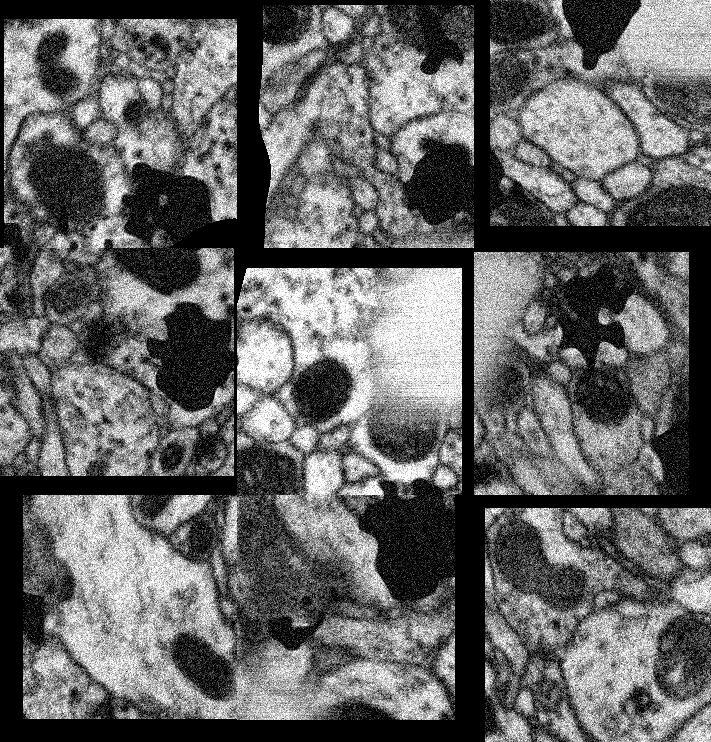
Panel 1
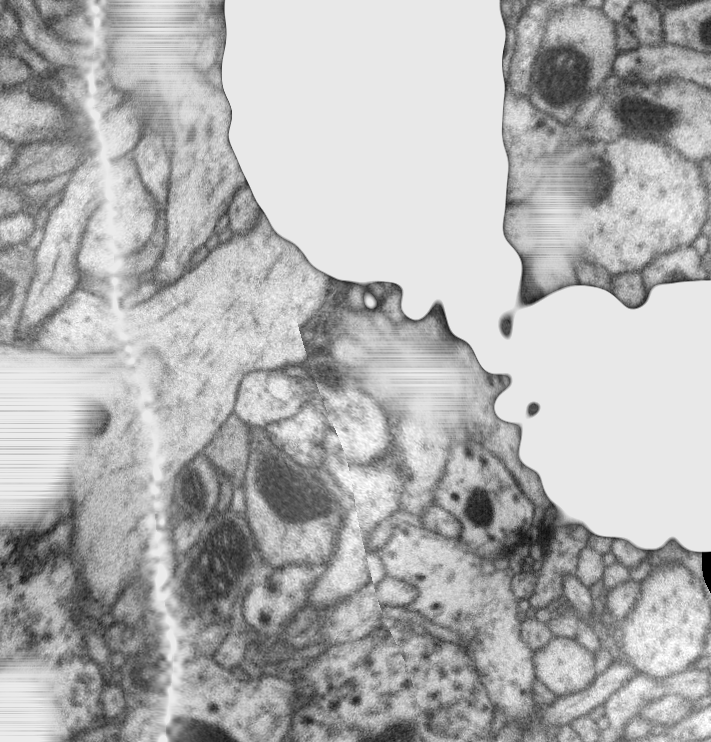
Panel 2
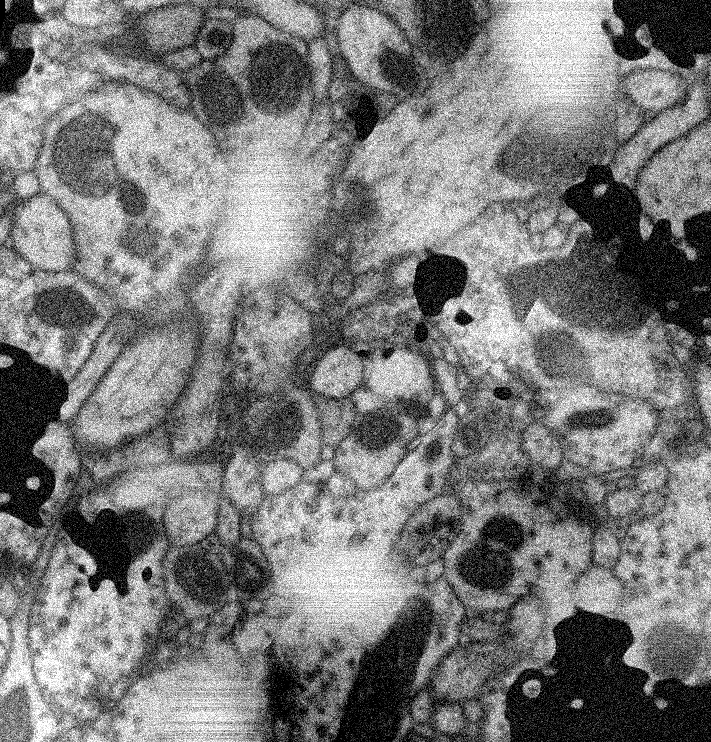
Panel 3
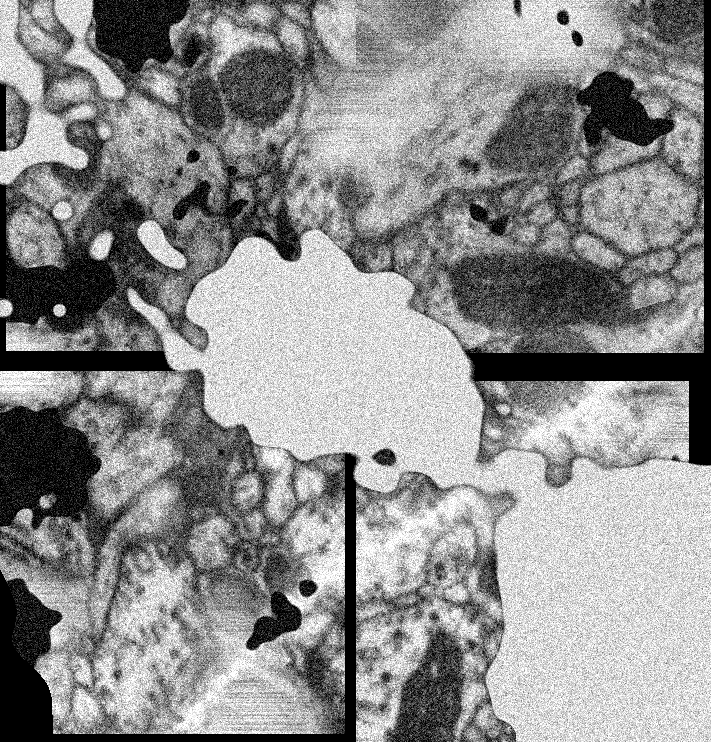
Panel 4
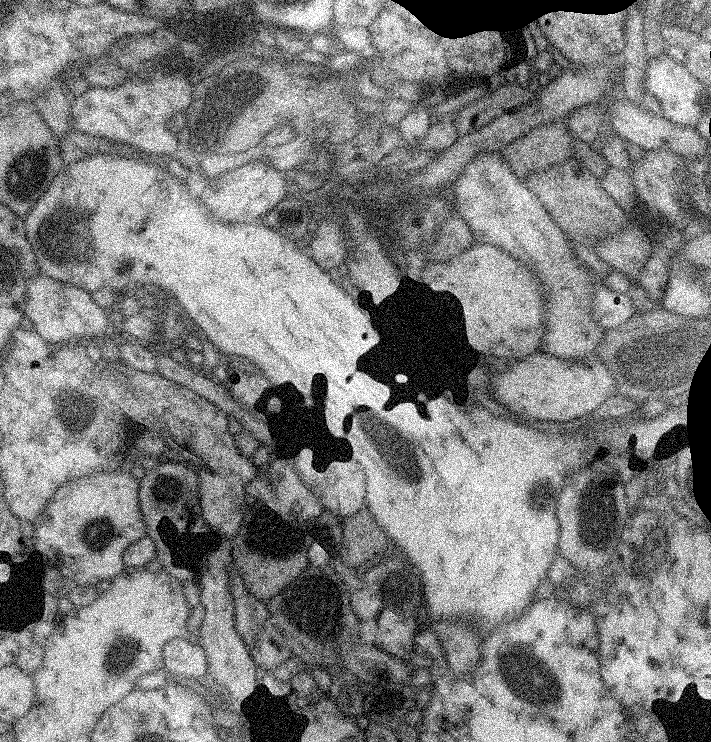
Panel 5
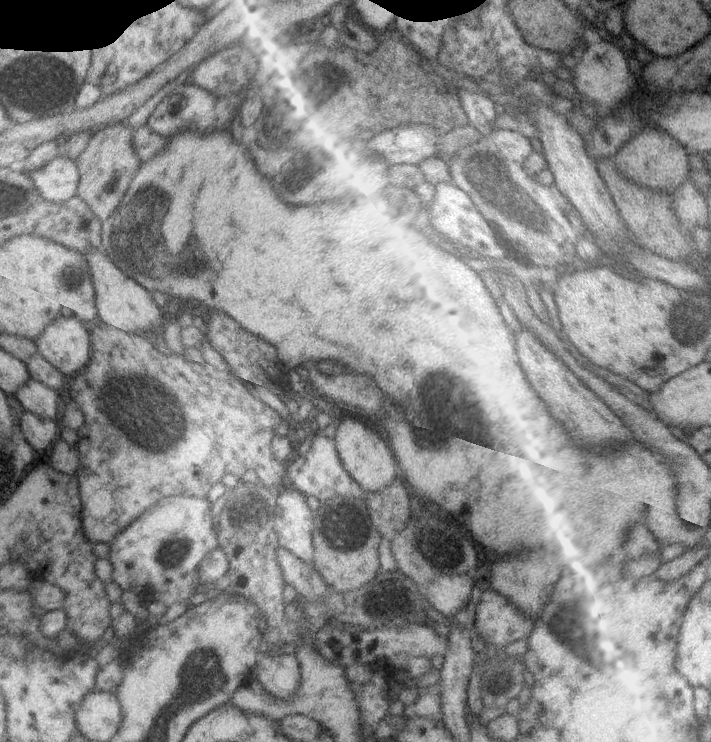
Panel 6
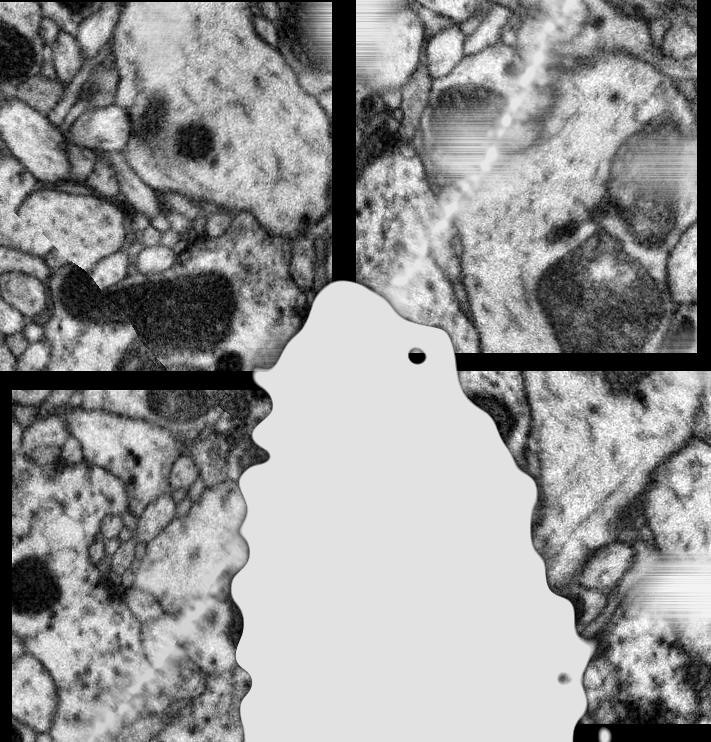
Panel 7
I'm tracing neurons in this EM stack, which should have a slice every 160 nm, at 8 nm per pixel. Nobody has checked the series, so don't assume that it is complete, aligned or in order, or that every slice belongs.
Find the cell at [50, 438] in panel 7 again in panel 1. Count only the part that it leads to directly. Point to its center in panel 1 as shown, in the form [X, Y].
[460, 35]

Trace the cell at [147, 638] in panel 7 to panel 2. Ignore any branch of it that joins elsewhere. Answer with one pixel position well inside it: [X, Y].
[568, 665]

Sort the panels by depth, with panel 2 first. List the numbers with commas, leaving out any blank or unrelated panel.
2, 5, 6, 1, 3, 4, 7

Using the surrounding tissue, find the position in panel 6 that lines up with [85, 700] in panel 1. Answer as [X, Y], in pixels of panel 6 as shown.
[266, 363]

